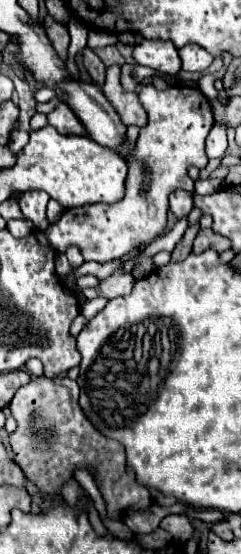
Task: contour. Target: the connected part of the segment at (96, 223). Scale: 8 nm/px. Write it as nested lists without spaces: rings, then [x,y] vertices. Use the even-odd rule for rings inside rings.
[[[151,83],[139,91],[139,101],[149,115],[149,123],[141,129],[133,153],[127,157],[129,173],[125,183],[125,197],[115,205],[91,203],[63,211],[63,215],[45,229],[49,247],[65,253],[71,245],[79,247],[85,261],[113,261],[127,253],[149,245],[167,227],[169,195],[177,189],[193,191],[193,179],[187,175],[189,167],[203,169],[207,165],[205,139],[213,127],[213,113],[209,99],[191,87],[155,89]],[[145,177],[149,183],[145,185]]]

